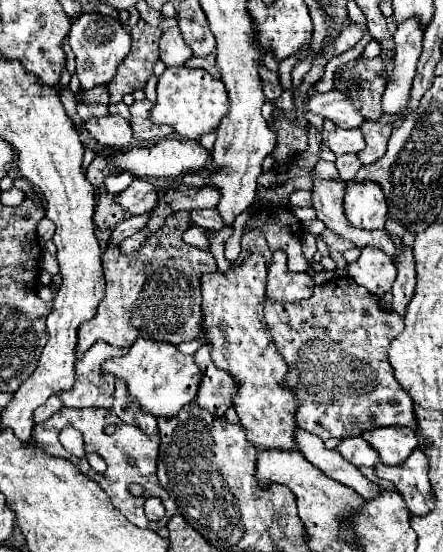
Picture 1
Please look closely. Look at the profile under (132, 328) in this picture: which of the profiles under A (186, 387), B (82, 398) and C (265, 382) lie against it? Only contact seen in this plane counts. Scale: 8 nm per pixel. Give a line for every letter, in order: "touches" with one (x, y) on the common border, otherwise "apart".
A: touches (151, 340)
B: touches (101, 340)
C: touches (202, 300)

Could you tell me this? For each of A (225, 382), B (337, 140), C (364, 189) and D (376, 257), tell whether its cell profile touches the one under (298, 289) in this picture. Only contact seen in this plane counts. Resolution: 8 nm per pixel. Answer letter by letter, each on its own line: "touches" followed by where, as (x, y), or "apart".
A: apart
B: apart
C: apart
D: apart

